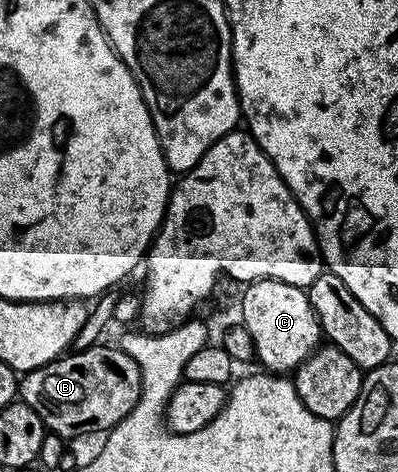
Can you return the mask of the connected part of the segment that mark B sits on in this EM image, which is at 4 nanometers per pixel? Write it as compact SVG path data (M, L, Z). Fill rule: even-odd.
M115 344L103 345L75 350L41 368L28 370L20 377L18 397L41 416L50 433L59 434L64 440L78 434L102 435L129 416L131 409L138 404L144 393L140 363Z

